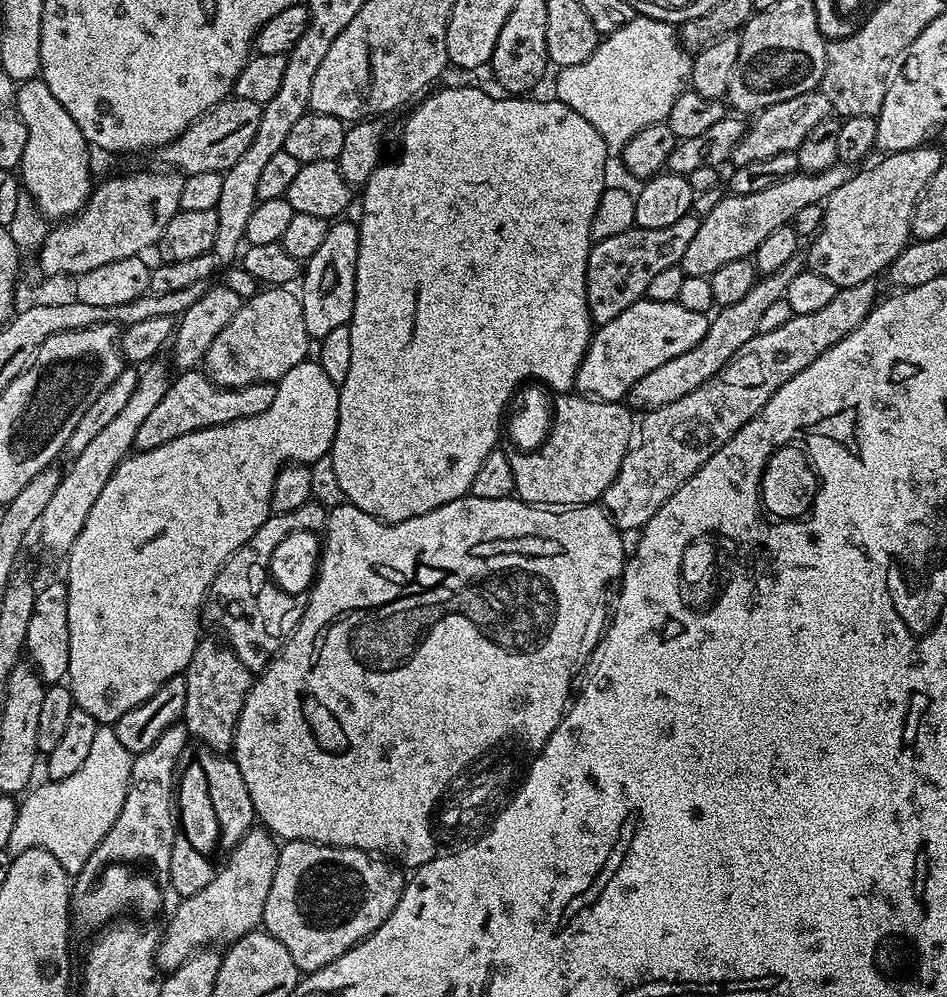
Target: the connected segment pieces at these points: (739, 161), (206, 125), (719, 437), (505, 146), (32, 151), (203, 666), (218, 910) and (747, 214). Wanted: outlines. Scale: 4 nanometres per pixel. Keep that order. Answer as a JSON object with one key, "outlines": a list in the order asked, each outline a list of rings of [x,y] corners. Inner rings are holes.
{"outlines":[[[[819,90],[798,94],[798,98],[786,98],[786,102],[774,102],[774,106],[763,108],[751,117],[752,124],[750,120],[738,146],[734,146],[731,167],[747,166],[749,162],[762,162],[762,158],[774,158],[774,154],[795,153],[798,146],[806,142],[806,134],[810,134],[814,126],[818,126],[820,122],[829,119],[832,115],[830,98],[826,98],[826,94]]],[[[229,98],[216,104],[209,112],[203,112],[193,124],[185,130],[177,140],[164,145],[165,165],[179,170],[181,173],[193,176],[207,172],[223,172],[238,158],[242,158],[246,146],[254,142],[254,134],[258,131],[260,108],[254,102]]],[[[867,280],[858,286],[839,289],[834,294],[834,298],[830,298],[830,303],[822,306],[822,310],[814,310],[814,314],[792,315],[783,326],[778,326],[778,330],[757,332],[754,338],[750,338],[750,342],[746,342],[746,346],[742,346],[742,350],[738,350],[738,354],[734,354],[734,358],[730,358],[730,362],[726,362],[726,366],[722,366],[722,370],[718,370],[718,374],[714,374],[714,378],[702,382],[698,390],[690,390],[686,398],[678,398],[678,402],[670,402],[670,406],[662,406],[647,413],[641,419],[644,421],[641,424],[639,421],[635,429],[630,446],[626,450],[626,458],[622,458],[622,466],[614,482],[604,491],[602,497],[602,507],[617,529],[624,534],[643,529],[644,525],[650,522],[650,518],[658,514],[658,510],[665,502],[719,448],[726,446],[726,442],[730,442],[730,438],[734,438],[734,434],[742,430],[746,422],[750,422],[760,413],[762,406],[766,406],[766,402],[774,398],[778,386],[786,386],[786,382],[790,382],[794,374],[806,370],[806,366],[810,366],[814,358],[830,350],[830,346],[842,342],[842,338],[846,338],[850,330],[857,328],[868,317],[872,307],[878,303],[876,286],[878,286],[876,280]]],[[[439,88],[429,91],[415,105],[417,108],[409,114],[408,121],[404,124],[404,137],[400,140],[400,153],[397,154],[396,160],[390,161],[389,164],[388,161],[381,163],[380,167],[374,170],[372,177],[362,185],[364,197],[360,200],[360,220],[358,219],[360,241],[358,242],[358,262],[356,263],[354,310],[352,311],[352,319],[348,324],[350,330],[350,370],[346,373],[346,382],[342,382],[338,386],[340,390],[338,430],[334,434],[330,461],[332,460],[332,476],[336,479],[337,486],[344,491],[343,499],[349,504],[358,506],[358,510],[375,516],[377,520],[383,520],[385,524],[397,524],[403,520],[418,518],[438,506],[444,506],[446,502],[454,502],[458,498],[469,495],[474,482],[474,472],[478,471],[482,462],[486,462],[486,454],[490,454],[497,447],[496,431],[499,428],[501,431],[502,421],[506,416],[504,407],[507,406],[512,391],[517,387],[516,392],[525,382],[532,381],[539,382],[552,390],[557,388],[555,390],[557,393],[567,393],[573,387],[580,360],[588,349],[594,331],[592,316],[588,313],[588,303],[586,302],[586,262],[588,261],[588,252],[592,249],[594,243],[590,234],[590,222],[594,210],[598,210],[598,198],[606,187],[604,163],[610,157],[607,142],[603,140],[601,134],[598,134],[598,130],[590,122],[586,122],[586,119],[582,118],[581,114],[576,114],[570,106],[564,105],[557,98],[528,100],[532,98],[517,98],[512,94],[491,96],[490,93],[483,92],[480,88]]],[[[42,78],[25,80],[16,90],[16,109],[26,126],[26,150],[22,150],[22,158],[18,169],[18,179],[36,199],[36,204],[40,207],[40,212],[47,216],[49,221],[59,222],[65,218],[71,218],[80,211],[88,202],[88,197],[92,195],[94,179],[92,180],[92,164],[88,161],[90,145],[88,139],[78,130],[78,122],[66,114],[62,107],[62,102],[50,94],[50,86]]],[[[201,639],[196,645],[184,676],[186,706],[182,722],[188,727],[189,737],[193,741],[224,754],[233,747],[236,723],[239,722],[248,692],[252,689],[254,676],[238,659],[236,651],[223,639],[220,640]]],[[[253,826],[251,830],[243,836],[232,848],[232,851],[227,853],[226,859],[221,863],[216,870],[216,877],[210,882],[210,886],[202,886],[202,890],[198,890],[198,894],[193,896],[183,897],[179,901],[180,905],[176,908],[176,913],[172,916],[172,921],[168,924],[168,929],[163,929],[160,937],[160,944],[156,948],[156,967],[160,969],[161,973],[167,974],[172,972],[178,966],[182,966],[182,962],[186,962],[192,956],[192,953],[197,950],[207,949],[209,946],[220,946],[216,944],[224,944],[223,946],[231,945],[233,940],[240,940],[248,932],[255,932],[261,927],[264,918],[264,907],[266,906],[266,894],[270,894],[270,882],[274,882],[274,870],[278,866],[278,844],[271,832],[265,830],[260,826]]],[[[837,162],[832,168],[821,172],[799,171],[794,176],[782,178],[782,182],[774,182],[774,186],[769,186],[767,190],[758,190],[758,194],[742,194],[741,196],[726,194],[714,207],[714,210],[700,216],[698,234],[694,234],[694,239],[690,241],[690,247],[686,250],[686,254],[682,254],[679,262],[680,269],[685,276],[709,277],[714,274],[714,270],[726,266],[726,262],[749,259],[755,253],[758,242],[762,242],[762,238],[767,238],[778,226],[792,224],[798,210],[803,210],[805,206],[814,206],[827,201],[828,196],[834,194],[834,190],[838,190],[838,186],[842,186],[842,182],[846,182],[852,177],[852,173],[851,167]]]]}

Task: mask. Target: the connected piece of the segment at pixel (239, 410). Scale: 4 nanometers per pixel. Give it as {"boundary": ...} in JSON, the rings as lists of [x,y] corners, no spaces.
{"boundary":[[[184,370],[180,377],[169,383],[166,394],[153,412],[138,426],[138,434],[134,434],[134,448],[136,452],[149,452],[158,446],[166,446],[166,442],[174,442],[182,438],[182,434],[200,432],[210,426],[233,424],[242,418],[254,418],[262,414],[274,402],[276,384],[265,382],[251,384],[241,388],[223,388],[208,376],[204,370]]]}

